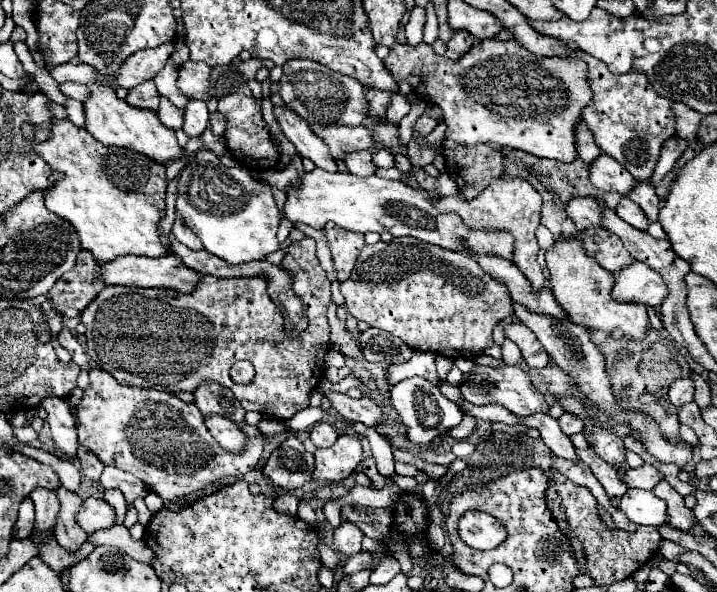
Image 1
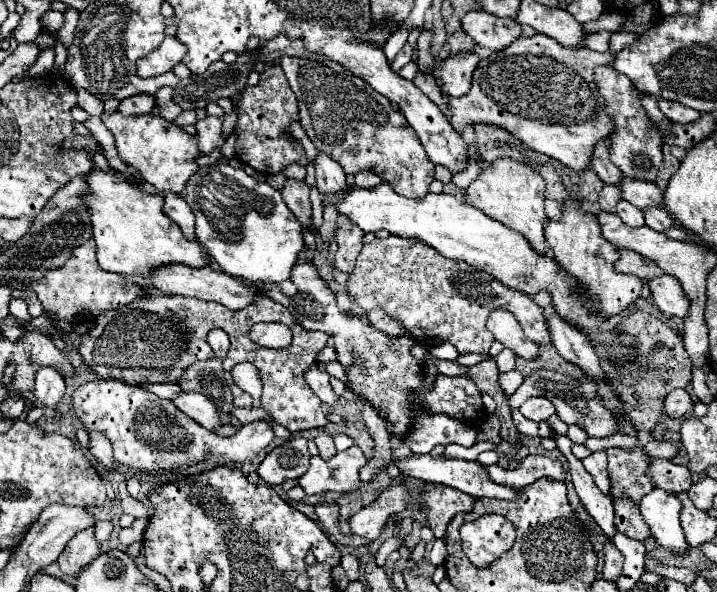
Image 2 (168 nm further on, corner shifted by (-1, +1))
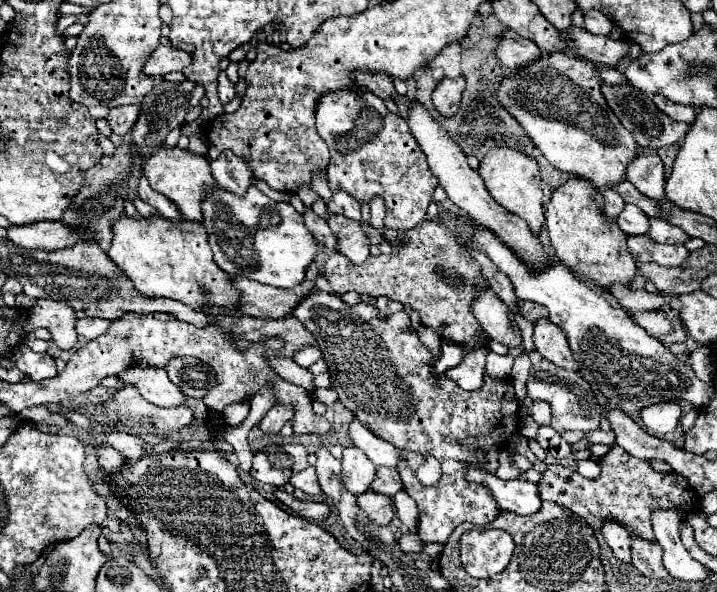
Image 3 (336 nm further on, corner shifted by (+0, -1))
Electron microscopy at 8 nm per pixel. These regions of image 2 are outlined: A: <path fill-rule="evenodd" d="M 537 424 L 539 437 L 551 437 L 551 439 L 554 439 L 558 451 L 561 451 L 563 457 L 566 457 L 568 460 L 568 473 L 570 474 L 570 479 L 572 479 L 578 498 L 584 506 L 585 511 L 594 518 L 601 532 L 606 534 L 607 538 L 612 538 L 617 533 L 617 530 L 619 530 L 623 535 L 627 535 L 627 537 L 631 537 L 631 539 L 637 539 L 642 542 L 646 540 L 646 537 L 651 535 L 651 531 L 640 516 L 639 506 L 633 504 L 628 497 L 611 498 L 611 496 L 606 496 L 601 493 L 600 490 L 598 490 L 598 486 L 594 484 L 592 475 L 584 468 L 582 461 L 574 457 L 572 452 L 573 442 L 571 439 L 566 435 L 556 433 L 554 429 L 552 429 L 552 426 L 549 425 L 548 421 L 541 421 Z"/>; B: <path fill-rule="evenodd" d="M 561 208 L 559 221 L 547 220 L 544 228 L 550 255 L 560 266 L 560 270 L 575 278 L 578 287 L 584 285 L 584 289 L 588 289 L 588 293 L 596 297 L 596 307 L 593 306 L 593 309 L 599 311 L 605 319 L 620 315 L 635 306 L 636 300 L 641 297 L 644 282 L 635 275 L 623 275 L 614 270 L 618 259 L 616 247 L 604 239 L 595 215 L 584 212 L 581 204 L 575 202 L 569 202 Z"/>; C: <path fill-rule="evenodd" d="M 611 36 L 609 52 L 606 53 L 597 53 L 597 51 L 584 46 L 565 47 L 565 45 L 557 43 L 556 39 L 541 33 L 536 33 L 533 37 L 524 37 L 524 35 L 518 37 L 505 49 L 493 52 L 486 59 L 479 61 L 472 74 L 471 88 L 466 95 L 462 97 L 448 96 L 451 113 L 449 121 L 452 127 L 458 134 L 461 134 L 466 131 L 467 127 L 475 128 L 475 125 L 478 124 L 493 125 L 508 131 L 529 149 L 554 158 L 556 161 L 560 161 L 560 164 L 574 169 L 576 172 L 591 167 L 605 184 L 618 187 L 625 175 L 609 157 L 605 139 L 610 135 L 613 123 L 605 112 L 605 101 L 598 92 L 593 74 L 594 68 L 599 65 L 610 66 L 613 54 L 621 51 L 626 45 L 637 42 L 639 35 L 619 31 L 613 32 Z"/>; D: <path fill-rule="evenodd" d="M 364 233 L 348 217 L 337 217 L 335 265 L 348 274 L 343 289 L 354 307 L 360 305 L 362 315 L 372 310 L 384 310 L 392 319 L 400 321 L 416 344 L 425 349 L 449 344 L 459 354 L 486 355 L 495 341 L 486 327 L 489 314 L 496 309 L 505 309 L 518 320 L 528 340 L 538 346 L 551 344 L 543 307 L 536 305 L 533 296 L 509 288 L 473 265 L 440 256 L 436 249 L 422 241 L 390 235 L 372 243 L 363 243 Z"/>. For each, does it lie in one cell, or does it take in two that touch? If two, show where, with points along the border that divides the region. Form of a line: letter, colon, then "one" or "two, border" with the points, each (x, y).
A: two, border (613, 498), (613, 522), (617, 529)
B: one
C: two, border (604, 141), (599, 141), (593, 147), (589, 166)
D: two, border (363, 243), (355, 259), (349, 274)

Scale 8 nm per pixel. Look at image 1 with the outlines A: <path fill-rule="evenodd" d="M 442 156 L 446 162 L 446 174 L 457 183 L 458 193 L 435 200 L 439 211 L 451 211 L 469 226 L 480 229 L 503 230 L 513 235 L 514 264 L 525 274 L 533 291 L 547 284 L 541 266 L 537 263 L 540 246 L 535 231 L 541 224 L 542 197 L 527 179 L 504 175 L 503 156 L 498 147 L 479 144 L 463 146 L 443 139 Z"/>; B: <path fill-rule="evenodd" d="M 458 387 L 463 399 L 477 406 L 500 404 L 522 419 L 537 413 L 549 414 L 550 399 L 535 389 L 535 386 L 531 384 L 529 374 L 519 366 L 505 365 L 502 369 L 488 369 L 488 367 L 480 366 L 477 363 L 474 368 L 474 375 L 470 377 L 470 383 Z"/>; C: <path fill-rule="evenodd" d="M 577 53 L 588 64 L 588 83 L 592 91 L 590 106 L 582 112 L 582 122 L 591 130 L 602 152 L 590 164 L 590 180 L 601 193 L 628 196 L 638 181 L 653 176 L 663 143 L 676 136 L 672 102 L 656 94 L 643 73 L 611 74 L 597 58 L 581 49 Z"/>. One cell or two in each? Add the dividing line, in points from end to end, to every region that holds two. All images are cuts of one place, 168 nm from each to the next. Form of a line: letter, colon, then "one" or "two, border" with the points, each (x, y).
A: two, border (503, 175), (495, 177), (471, 199), (467, 199), (460, 193), (457, 193)
B: one
C: two, border (601, 153), (606, 153), (616, 159), (638, 180)

